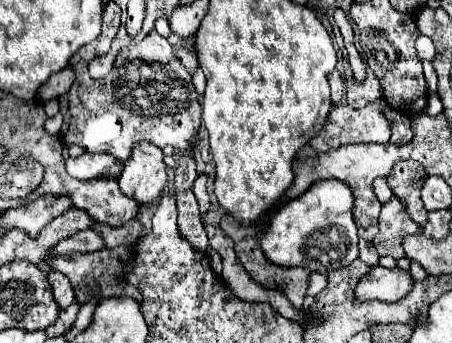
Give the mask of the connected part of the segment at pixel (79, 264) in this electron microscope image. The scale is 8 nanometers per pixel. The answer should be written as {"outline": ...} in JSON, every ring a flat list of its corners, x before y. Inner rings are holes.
{"outline":[[119,246,113,249,106,247,93,251,93,253,67,253,67,255,59,255,55,259,51,259,51,267,49,269,57,269,63,275,69,277,69,281,75,287,75,297,79,303,83,303,89,295,97,295,97,297,133,297,137,301,141,301,141,293,135,287,129,287,127,283,115,283,117,275,121,273,125,261,134,253,134,246]]}

